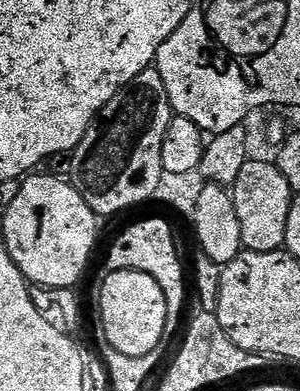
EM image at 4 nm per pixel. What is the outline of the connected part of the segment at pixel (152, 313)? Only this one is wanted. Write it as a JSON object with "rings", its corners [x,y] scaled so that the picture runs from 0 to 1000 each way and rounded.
{"rings":[[[397,691],[393,696],[363,696],[353,716],[337,726],[337,841],[333,857],[357,864],[357,875],[370,875],[370,885],[383,885],[383,895],[397,895],[397,905],[423,905],[423,916],[477,916],[477,905],[503,905],[503,895],[537,890],[543,875],[537,867],[557,859],[550,836],[557,834],[557,762],[543,762],[543,739],[530,734],[530,721],[517,721],[517,711],[503,711],[503,701],[477,701],[450,691]]]}

